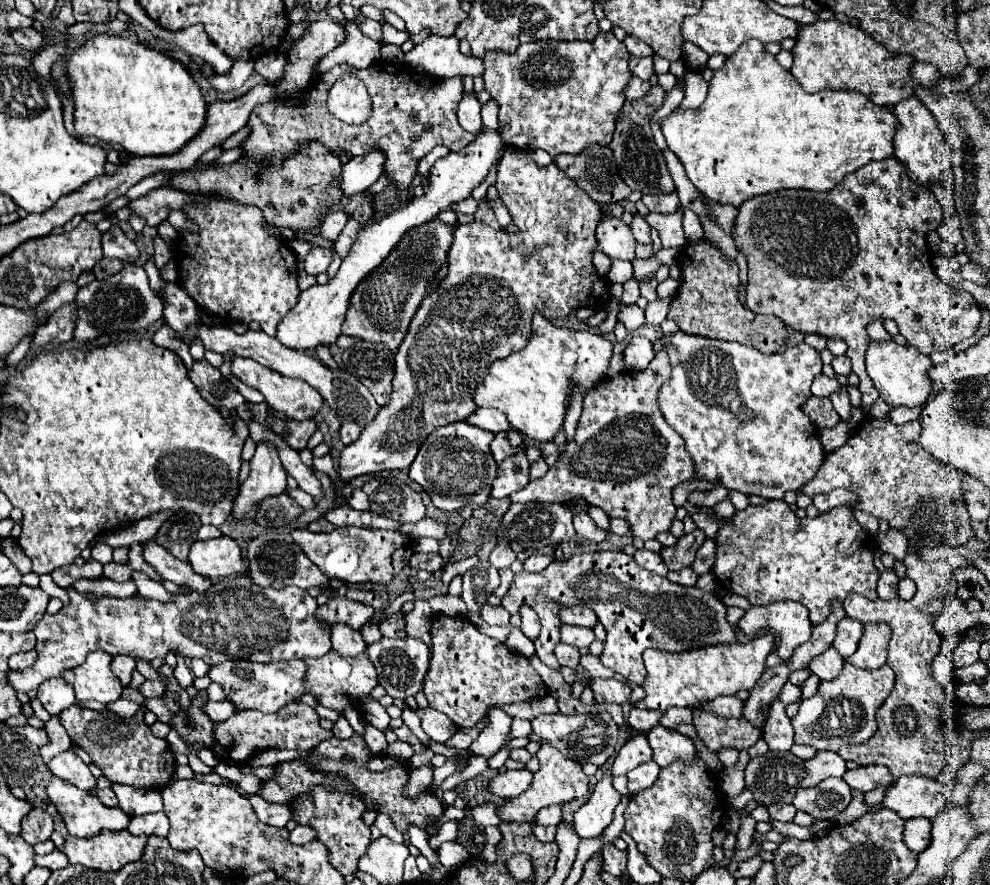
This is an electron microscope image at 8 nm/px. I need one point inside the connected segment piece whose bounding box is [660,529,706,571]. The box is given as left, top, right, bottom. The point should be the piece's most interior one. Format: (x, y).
(682, 555)

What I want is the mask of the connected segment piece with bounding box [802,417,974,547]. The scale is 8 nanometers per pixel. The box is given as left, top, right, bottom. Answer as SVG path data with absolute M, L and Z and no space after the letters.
M868 417L862 423L862 427L856 433L852 433L842 447L828 453L818 475L810 483L804 485L802 493L808 497L814 497L820 493L828 493L836 487L844 487L844 489L850 489L858 495L856 509L866 511L878 519L886 519L890 523L890 527L902 529L908 539L914 539L922 547L924 545L926 547L944 547L944 545L958 547L958 545L964 545L968 539L974 537L974 533L970 529L970 523L968 523L970 515L968 515L966 503L962 499L960 473L954 467L950 467L948 463L934 459L928 451L922 449L922 445L918 443L920 429L922 427L918 421L894 425L888 419Z

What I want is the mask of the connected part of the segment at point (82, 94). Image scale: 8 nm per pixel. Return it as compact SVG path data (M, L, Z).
M100 33L68 55L64 63L74 103L74 129L82 137L94 135L108 143L120 143L132 155L172 155L202 129L208 105L200 87L180 61L170 59L168 53L156 47Z

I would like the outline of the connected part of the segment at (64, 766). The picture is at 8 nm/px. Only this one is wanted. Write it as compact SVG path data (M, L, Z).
M68 749L68 751L60 753L58 757L54 757L48 763L48 767L50 767L50 771L54 775L58 775L60 779L72 783L78 789L92 789L92 787L96 787L96 779L90 773L88 765L72 749Z

